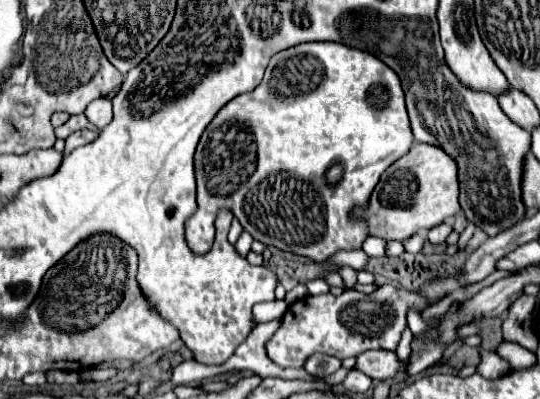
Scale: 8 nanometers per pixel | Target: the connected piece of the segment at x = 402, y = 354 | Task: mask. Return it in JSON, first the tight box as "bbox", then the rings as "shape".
{"bbox":[396,327,412,362],"shape":[[[407,327],[401,336],[401,342],[397,347],[396,354],[402,362],[407,362],[411,354],[410,343],[412,341],[412,334],[409,328]]]}

